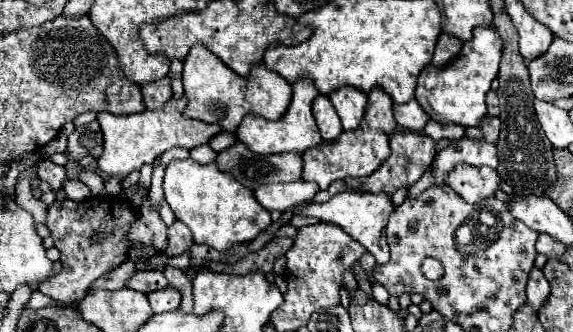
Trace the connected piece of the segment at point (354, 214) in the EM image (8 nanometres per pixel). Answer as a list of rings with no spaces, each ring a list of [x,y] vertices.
[[[341,192],[335,194],[331,200],[327,202],[307,202],[297,206],[297,210],[293,210],[299,216],[311,216],[323,222],[333,222],[339,228],[343,228],[351,238],[355,238],[357,242],[361,242],[377,260],[377,264],[387,264],[389,262],[389,246],[385,240],[385,226],[387,226],[387,218],[393,212],[393,204],[391,198],[385,194],[361,194],[361,192]]]

